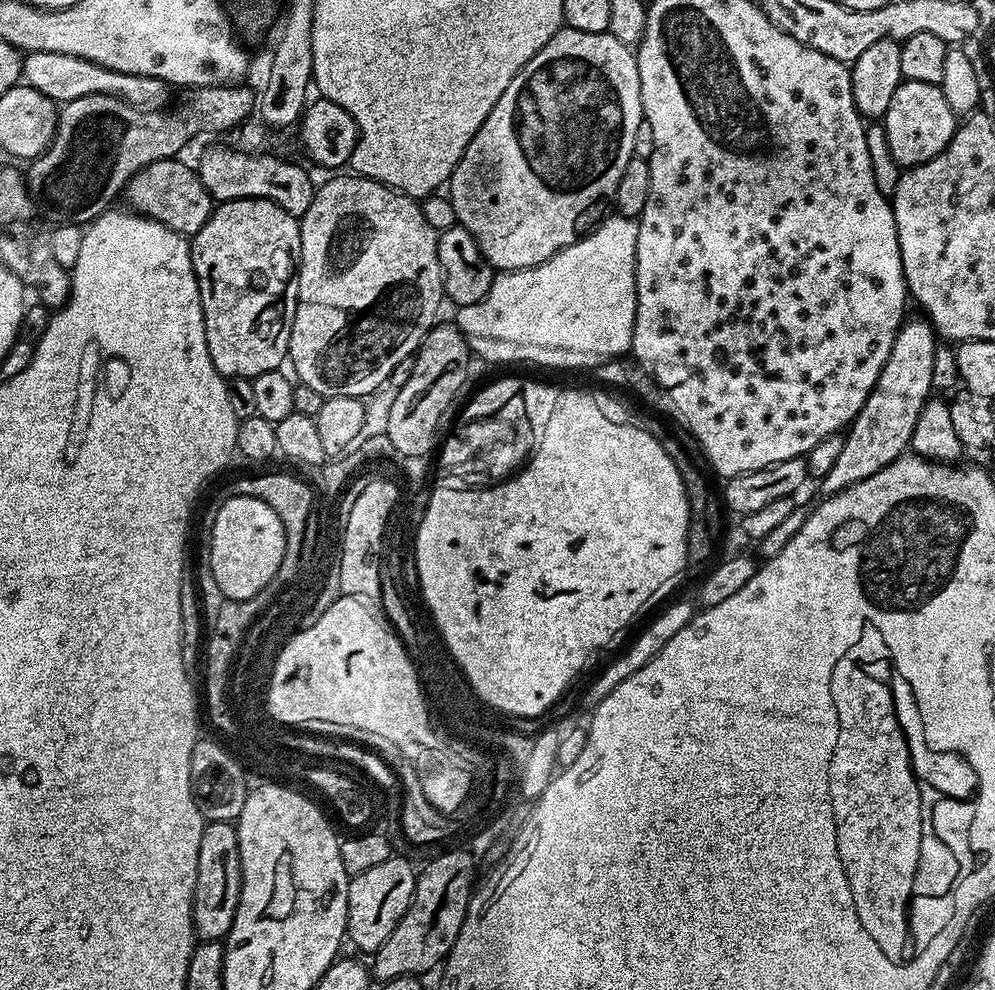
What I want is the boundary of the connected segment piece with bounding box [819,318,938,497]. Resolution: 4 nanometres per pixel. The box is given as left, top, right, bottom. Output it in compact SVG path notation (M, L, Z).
M908 318L901 324L890 350L890 358L886 358L882 374L878 374L878 382L870 398L866 398L862 410L847 429L842 455L838 457L838 462L834 462L830 474L819 481L825 497L843 492L851 484L878 474L878 470L890 466L899 456L909 451L918 414L934 392L931 374L934 371L935 350L938 345L938 337L932 325L927 319L919 319Z

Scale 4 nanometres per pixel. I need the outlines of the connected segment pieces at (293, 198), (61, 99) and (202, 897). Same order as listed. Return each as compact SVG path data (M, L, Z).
M235 146L229 148L212 148L198 163L200 180L211 194L213 201L223 202L225 200L269 200L274 202L282 210L286 210L291 216L297 218L310 210L310 202L314 202L314 194L317 185L312 184L312 176L300 164L292 160L283 160L280 156L264 156L268 154L253 154L242 152Z
M29 52L22 60L22 80L34 90L46 94L57 105L63 106L74 98L86 98L90 94L120 96L136 108L160 110L168 100L169 85L158 78L122 74L101 64L78 58L74 54L54 54L53 52Z
M212 822L205 827L202 834L202 842L200 843L200 861L198 862L198 870L196 871L196 894L194 897L194 936L201 944L216 944L223 941L230 930L230 922L234 922L234 910L238 906L238 890L240 889L240 867L238 866L238 846L236 845L235 831L227 823Z

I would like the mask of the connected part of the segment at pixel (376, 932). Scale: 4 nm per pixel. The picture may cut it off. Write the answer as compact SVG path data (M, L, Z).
M400 854L382 862L366 874L355 877L350 886L350 910L348 911L348 940L360 952L365 952L368 958L376 955L378 950L398 930L398 922L406 918L406 910L410 910L410 902L416 893L417 869L412 869L408 860L403 860Z

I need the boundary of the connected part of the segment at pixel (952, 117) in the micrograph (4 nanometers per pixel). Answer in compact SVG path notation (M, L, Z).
M904 80L898 86L898 90L894 90L894 99L890 102L890 106L882 118L882 123L886 130L886 142L890 146L890 154L894 154L901 169L907 170L917 168L919 164L930 162L930 158L942 154L942 150L951 142L952 136L957 130L958 117L952 112L938 84Z

